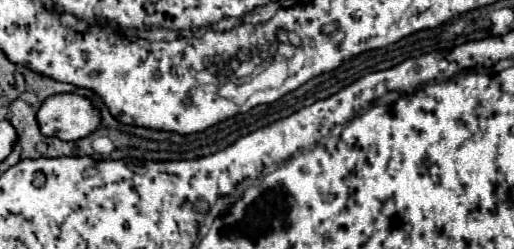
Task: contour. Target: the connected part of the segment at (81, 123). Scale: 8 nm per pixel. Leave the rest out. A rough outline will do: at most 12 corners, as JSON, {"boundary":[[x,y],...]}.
{"boundary":[[77,94],[49,96],[37,110],[41,134],[81,140],[99,112]]}

